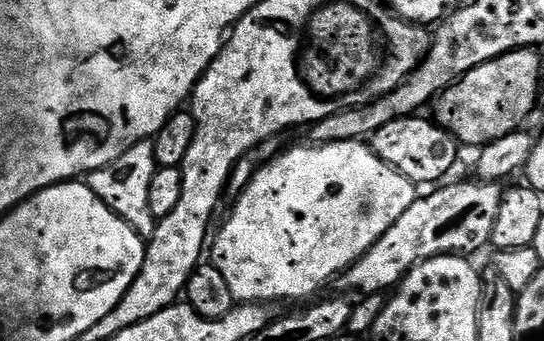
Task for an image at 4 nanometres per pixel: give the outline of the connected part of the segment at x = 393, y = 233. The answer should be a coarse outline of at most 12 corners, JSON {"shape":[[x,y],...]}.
{"shape":[[443,184],[338,274],[385,294],[412,267],[491,244],[504,189]]}

